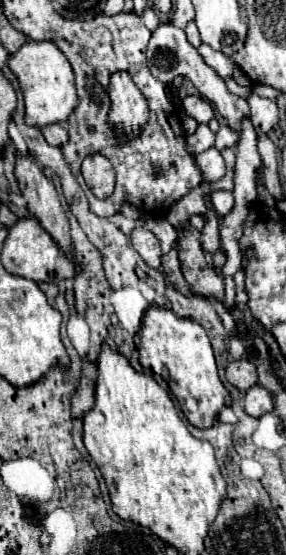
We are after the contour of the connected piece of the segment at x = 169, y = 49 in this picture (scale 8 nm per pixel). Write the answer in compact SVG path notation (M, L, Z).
M162 24L158 26L154 32L152 32L152 38L150 38L150 44L148 44L148 50L146 50L146 56L148 56L148 68L150 72L164 84L172 82L178 76L188 76L192 80L192 84L200 90L200 94L204 98L208 98L214 108L220 112L220 116L228 122L228 126L232 130L240 130L238 128L238 120L242 120L242 116L248 116L250 114L250 106L246 102L246 98L240 98L236 94L230 94L224 80L210 68L204 64L204 60L200 58L200 54L196 52L196 48L186 40L186 34L182 28L174 28L170 24Z

